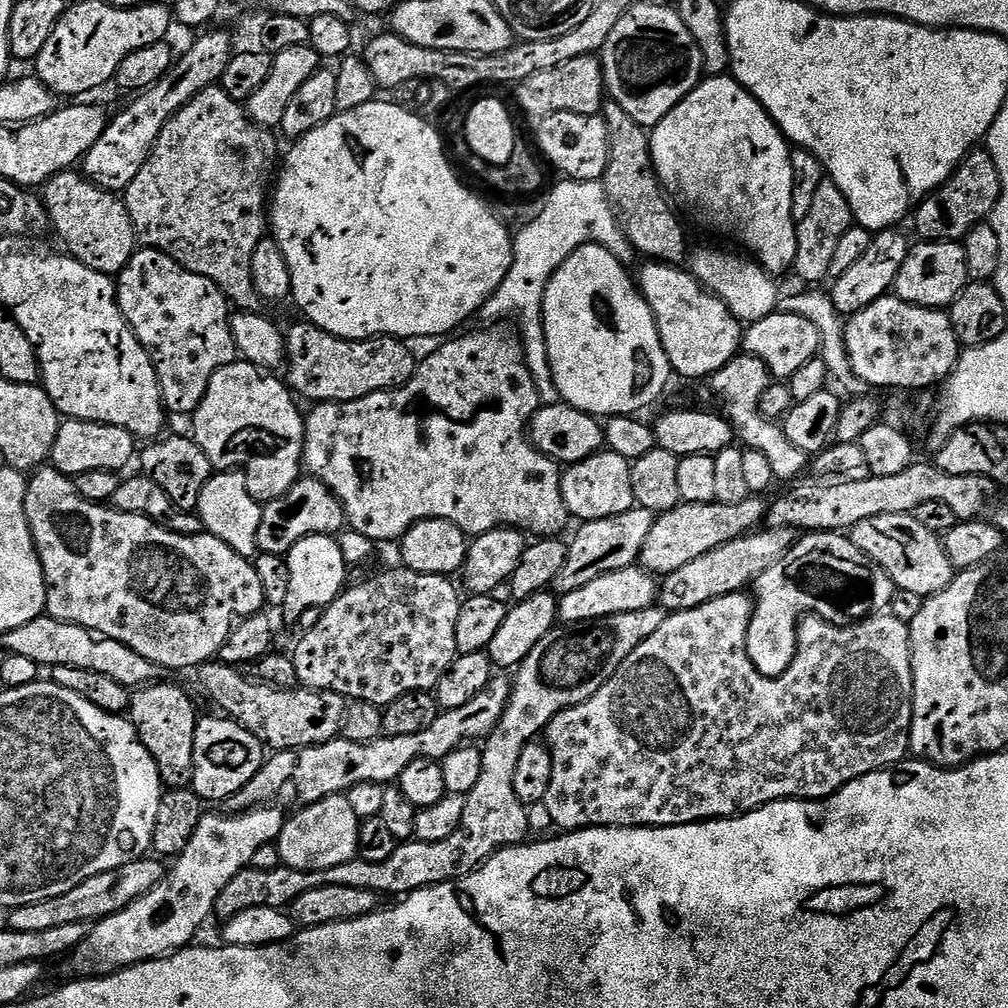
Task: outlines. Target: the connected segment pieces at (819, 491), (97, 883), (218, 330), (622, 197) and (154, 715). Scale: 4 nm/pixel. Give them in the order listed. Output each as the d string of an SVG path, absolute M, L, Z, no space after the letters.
M914 462L906 470L902 470L902 474L893 474L887 478L872 475L862 482L845 482L842 486L807 483L801 483L796 486L801 488L771 501L766 517L767 527L790 528L804 534L843 533L858 526L858 522L866 522L866 518L878 518L882 514L910 516L925 502L942 502L955 514L957 521L963 522L983 517L989 511L988 503L998 493L997 484L990 478L974 474L946 474L946 470L942 470L934 462Z
M145 858L130 862L118 870L106 870L106 874L94 874L94 878L86 878L86 882L74 886L74 890L67 894L58 894L58 898L11 909L9 916L12 917L6 921L7 927L23 932L41 932L55 930L58 926L70 926L70 922L91 925L97 920L104 920L107 916L118 914L130 906L130 902L142 898L164 881L166 868L159 863L163 864L159 859Z
M141 247L120 272L116 301L156 367L165 409L185 417L195 413L210 386L210 378L222 366L238 360L231 332L230 301L224 291L210 278L186 270L157 248Z
M611 102L605 103L602 115L608 131L608 165L604 171L602 183L606 190L606 198L612 207L612 213L616 215L618 226L623 228L626 238L641 257L648 256L644 258L657 264L683 265L689 255L690 247L688 248L688 240L684 237L684 228L680 225L679 218L672 213L671 202L673 201L664 185L660 183L660 179L656 176L656 168L652 165L652 142L649 129L634 122L634 118L630 118L630 114L622 110L622 106Z
M152 684L149 688L142 689L141 692L138 690L132 692L130 719L136 728L142 746L146 746L146 750L150 750L150 754L158 766L161 785L168 790L189 787L194 774L194 734L198 719L198 713L196 713L195 706L192 705L191 698L176 684Z

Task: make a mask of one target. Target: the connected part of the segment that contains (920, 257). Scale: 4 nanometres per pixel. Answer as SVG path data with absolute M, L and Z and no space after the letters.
M950 240L920 242L909 251L894 285L895 295L919 308L951 309L961 290L969 284L963 243Z

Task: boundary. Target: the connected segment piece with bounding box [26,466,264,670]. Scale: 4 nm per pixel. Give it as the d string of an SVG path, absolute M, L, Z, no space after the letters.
M51 466L41 467L31 473L26 490L26 516L42 562L44 581L48 587L47 615L55 620L65 620L67 624L87 628L89 632L105 640L122 642L139 659L141 656L142 659L149 660L152 664L161 664L164 668L199 669L200 665L215 661L219 657L222 646L228 641L239 621L248 620L263 609L260 607L264 604L264 584L249 557L240 556L233 548L226 546L226 542L213 536L183 536L180 532L167 532L164 526L147 516L139 516L136 512L121 512L119 508L107 503L88 501L76 489L73 477L64 476Z

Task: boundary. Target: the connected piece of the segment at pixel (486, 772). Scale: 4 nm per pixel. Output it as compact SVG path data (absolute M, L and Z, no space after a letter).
M653 606L646 610L630 610L626 614L610 614L606 618L587 620L581 624L557 626L546 634L546 638L542 638L542 642L538 642L538 646L534 646L534 650L530 650L530 654L520 663L520 667L515 669L512 697L508 700L508 706L498 726L483 741L480 754L482 774L478 777L478 786L474 786L474 790L468 792L466 814L462 814L462 826L458 826L458 830L454 830L450 838L429 844L418 839L400 842L397 843L394 854L386 858L386 862L366 862L357 858L342 866L330 866L330 870L307 872L283 866L274 870L258 870L249 866L234 874L234 878L230 878L230 882L226 885L226 890L218 894L215 915L217 917L220 915L220 920L225 922L234 918L236 914L242 914L242 910L250 910L254 906L263 904L268 908L287 909L288 905L294 902L294 898L306 894L306 890L318 890L318 886L358 886L358 890L374 890L384 898L388 896L400 898L420 888L429 888L435 884L466 878L474 870L481 868L495 852L500 852L504 848L515 848L517 844L525 843L530 836L528 810L518 798L518 794L514 794L514 769L518 766L518 758L522 755L522 750L527 744L533 743L539 737L536 735L539 732L541 735L547 729L548 723L558 714L562 714L562 710L573 708L594 698L594 694L598 694L598 690L602 690L602 686L606 686L606 682L614 678L622 662L626 662L626 658L630 658L630 654L634 654L634 650L638 650L638 646L642 646L642 642L646 642L646 638L650 638L654 630L658 630L658 626L662 626L665 615L663 608Z

